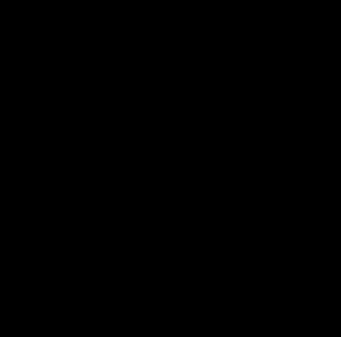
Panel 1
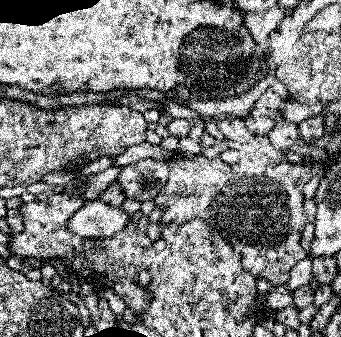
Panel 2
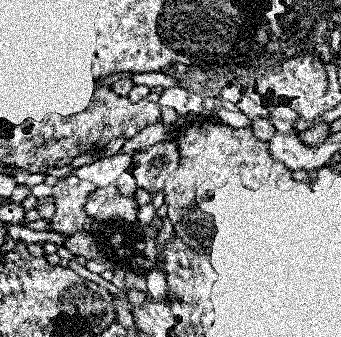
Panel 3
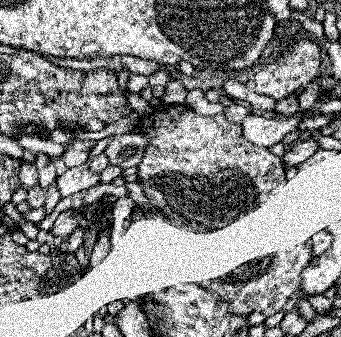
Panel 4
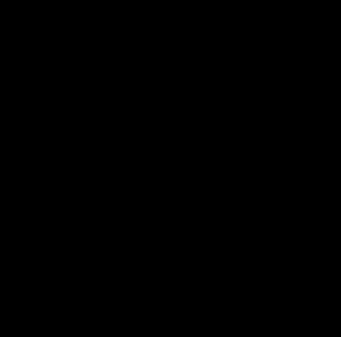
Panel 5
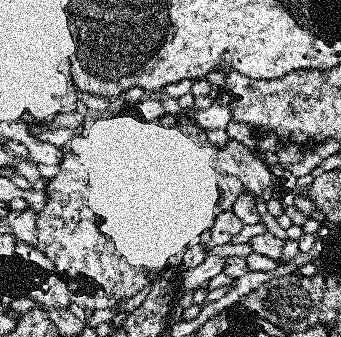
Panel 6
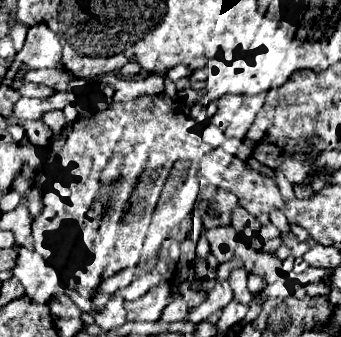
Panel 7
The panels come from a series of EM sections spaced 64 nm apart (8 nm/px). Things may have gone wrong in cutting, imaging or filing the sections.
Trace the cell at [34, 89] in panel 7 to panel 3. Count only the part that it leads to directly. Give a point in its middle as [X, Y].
[319, 133]

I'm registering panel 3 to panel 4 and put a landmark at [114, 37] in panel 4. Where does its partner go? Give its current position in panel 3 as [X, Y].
[112, 56]

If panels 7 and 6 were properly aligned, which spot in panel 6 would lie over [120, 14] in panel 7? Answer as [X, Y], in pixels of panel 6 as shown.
[121, 34]

